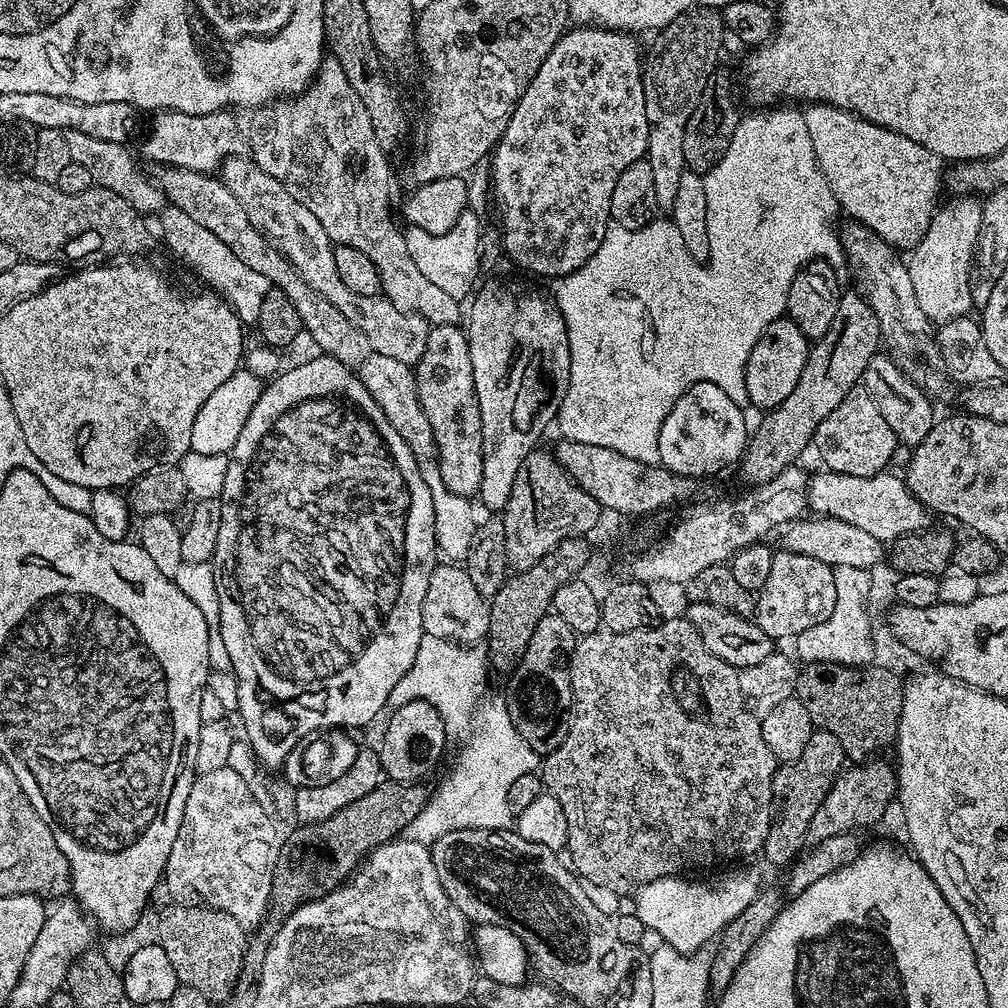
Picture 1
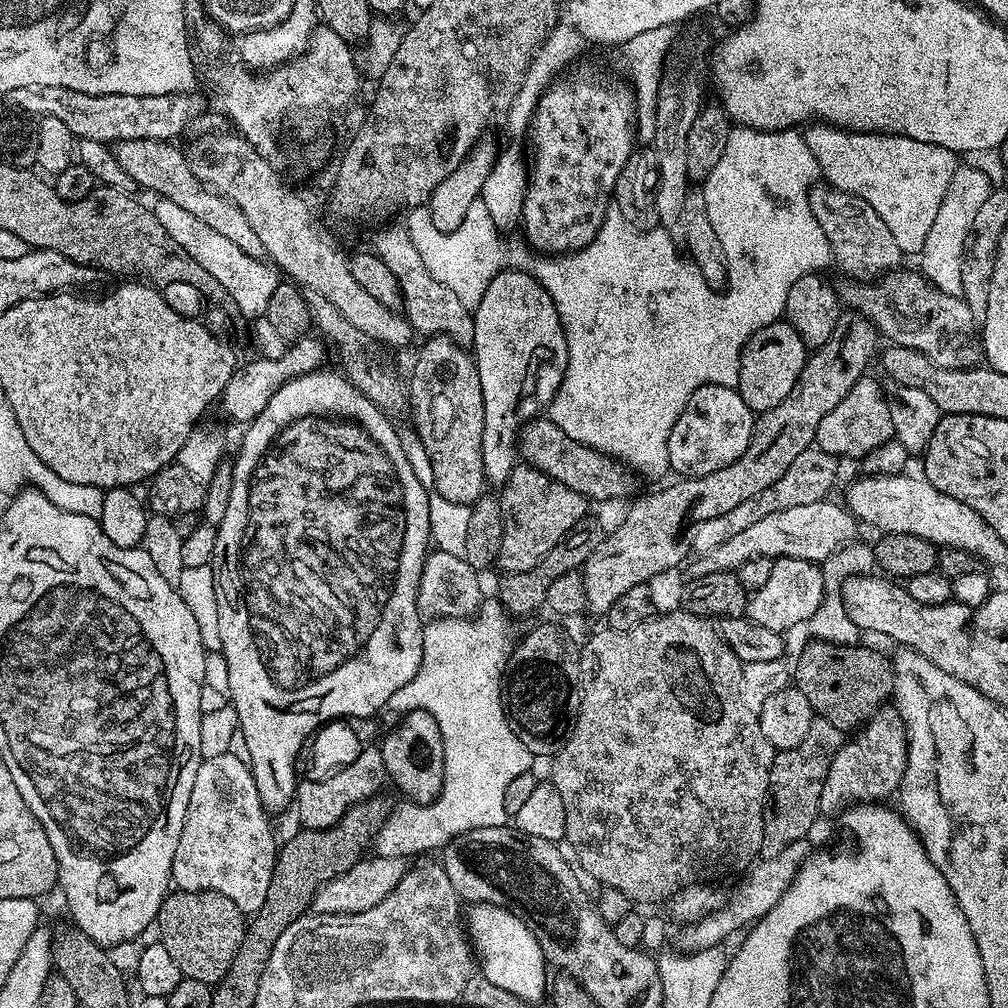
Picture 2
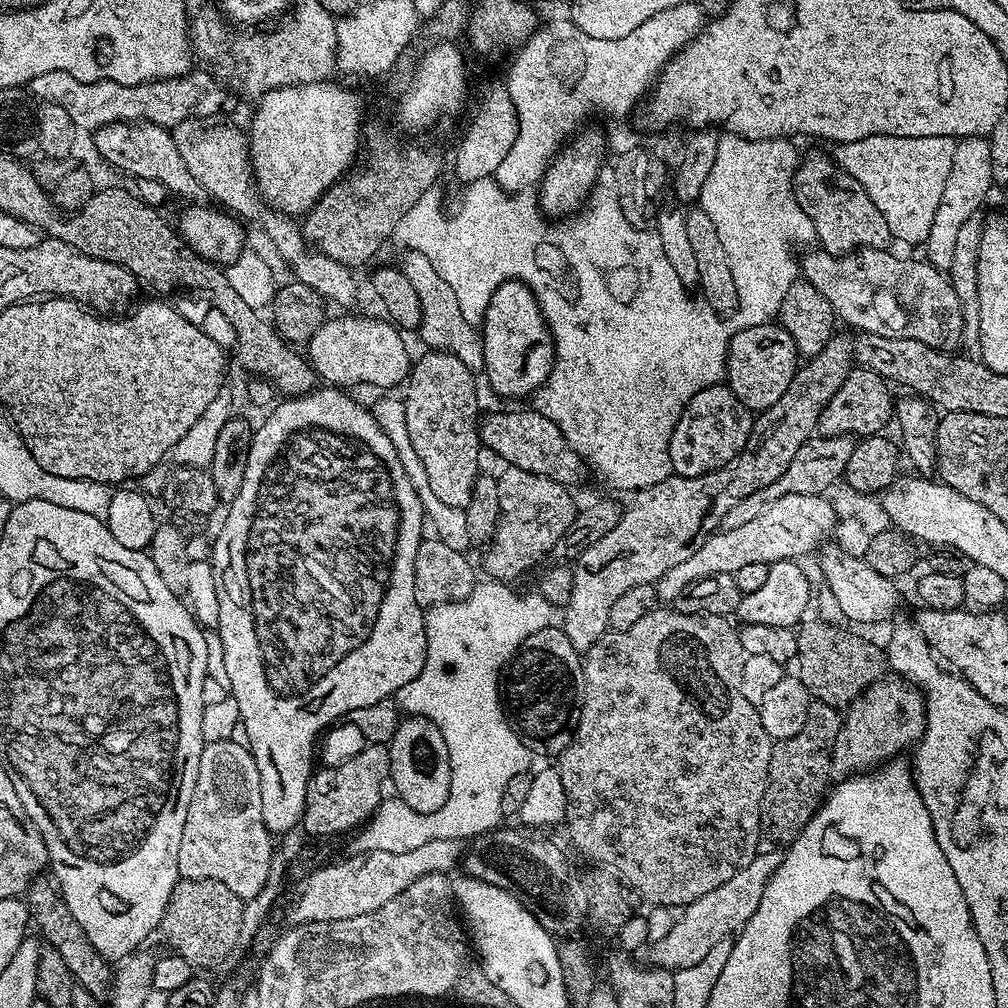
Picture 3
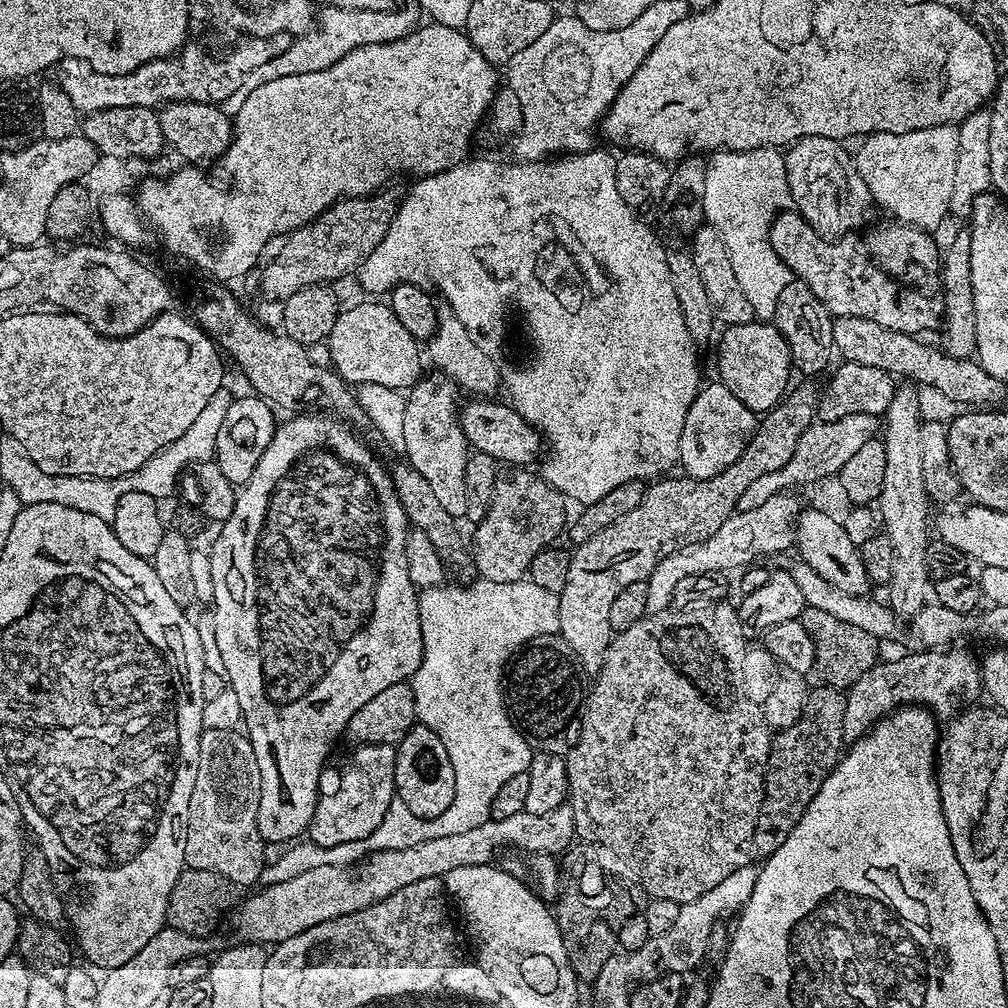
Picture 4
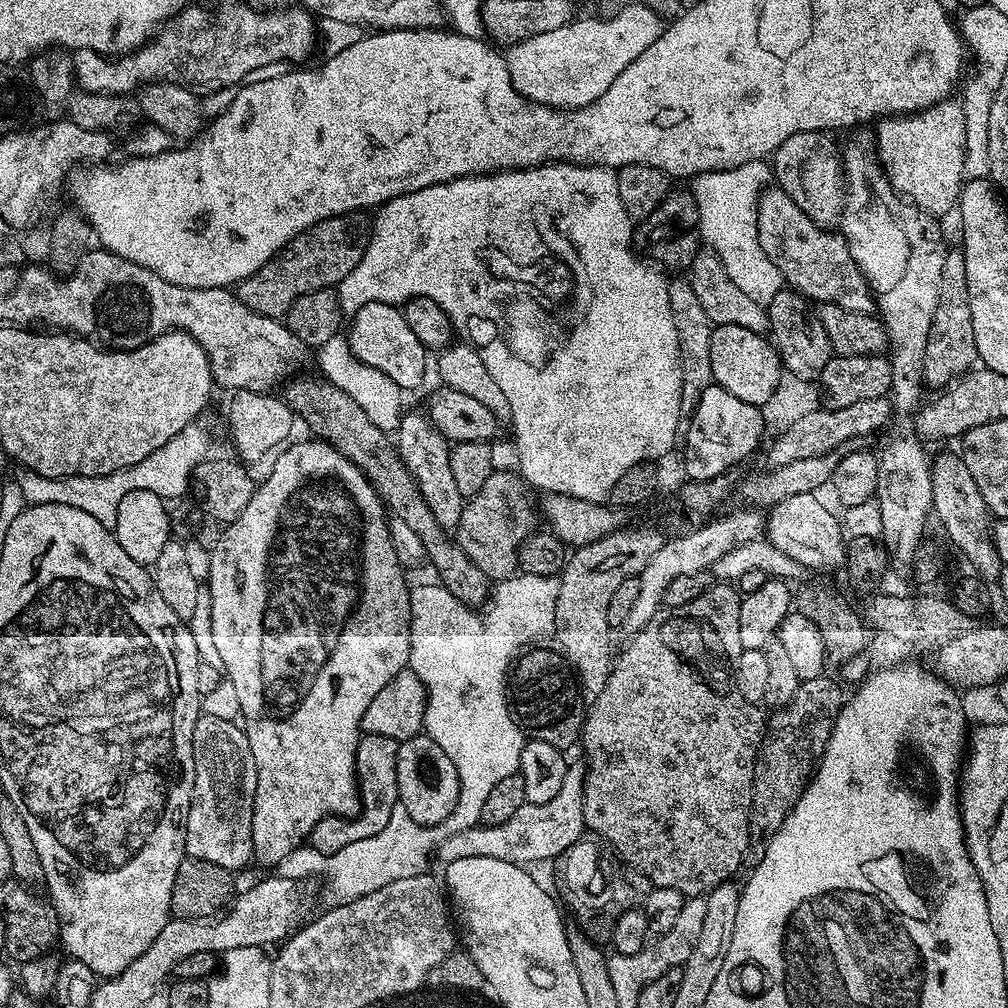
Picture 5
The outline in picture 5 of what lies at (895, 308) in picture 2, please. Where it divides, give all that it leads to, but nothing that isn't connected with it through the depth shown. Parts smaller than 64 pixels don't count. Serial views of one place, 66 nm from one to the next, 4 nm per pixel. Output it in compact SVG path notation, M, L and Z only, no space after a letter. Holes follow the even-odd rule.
M779 186L771 187L759 193L758 242L762 242L762 250L766 250L767 263L773 264L784 275L785 285L801 292L817 305L833 304L842 306L842 310L875 313L877 306L872 295L872 287L868 285L858 262L854 262L848 249L848 241L835 231L818 227L813 220L806 218L806 214L802 214L802 210L798 210L798 205L795 204L794 198L790 198L790 194L783 192Z

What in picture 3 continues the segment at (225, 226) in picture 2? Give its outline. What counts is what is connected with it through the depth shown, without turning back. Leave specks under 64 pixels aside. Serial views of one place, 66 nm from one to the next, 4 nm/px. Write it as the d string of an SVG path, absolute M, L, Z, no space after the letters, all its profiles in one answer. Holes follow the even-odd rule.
M117 122L96 129L91 133L90 140L96 147L97 154L110 167L117 168L128 176L137 176L140 180L157 180L166 191L173 192L176 196L185 196L188 202L201 199L198 182L194 182L190 170L186 170L169 129L143 122Z

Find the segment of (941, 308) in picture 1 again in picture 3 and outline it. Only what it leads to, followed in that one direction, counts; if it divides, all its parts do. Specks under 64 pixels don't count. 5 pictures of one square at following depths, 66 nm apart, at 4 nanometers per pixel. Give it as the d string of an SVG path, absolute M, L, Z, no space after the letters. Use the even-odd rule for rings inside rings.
M983 136L957 139L954 162L950 166L950 178L946 178L946 190L942 190L942 202L938 202L938 214L934 214L934 226L926 241L927 263L941 270L948 269L950 262L954 262L954 241L958 238L958 226L963 226L966 218L981 211L980 203L993 188L991 143Z

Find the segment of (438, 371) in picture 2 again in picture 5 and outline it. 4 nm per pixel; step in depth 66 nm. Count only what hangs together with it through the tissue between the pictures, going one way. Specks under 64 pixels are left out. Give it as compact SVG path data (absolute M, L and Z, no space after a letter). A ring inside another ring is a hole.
M405 411L400 417L400 427L394 433L396 449L404 459L404 465L420 486L422 498L430 506L434 518L449 530L455 529L456 523L462 518L462 510L466 498L458 490L458 482L454 482L454 474L450 470L450 441L438 431L423 411Z

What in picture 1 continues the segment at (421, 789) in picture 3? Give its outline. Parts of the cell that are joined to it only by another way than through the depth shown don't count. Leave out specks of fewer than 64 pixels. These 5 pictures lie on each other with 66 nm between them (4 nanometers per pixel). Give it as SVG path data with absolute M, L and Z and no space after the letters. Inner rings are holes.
M419 700L418 702L406 702L406 706L395 709L391 713L388 725L384 728L384 737L378 743L380 761L384 767L384 775L390 780L401 782L420 782L436 768L440 755L446 749L446 737L444 723L430 706L430 702Z

